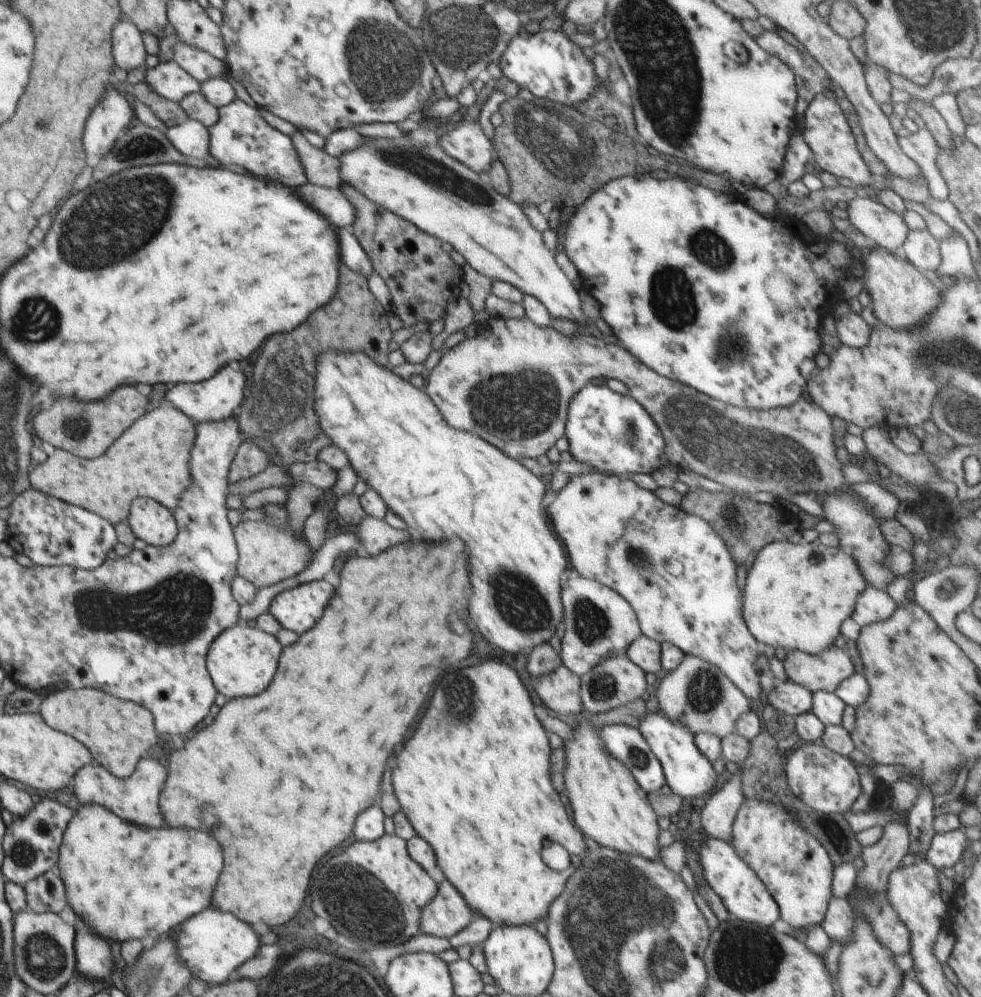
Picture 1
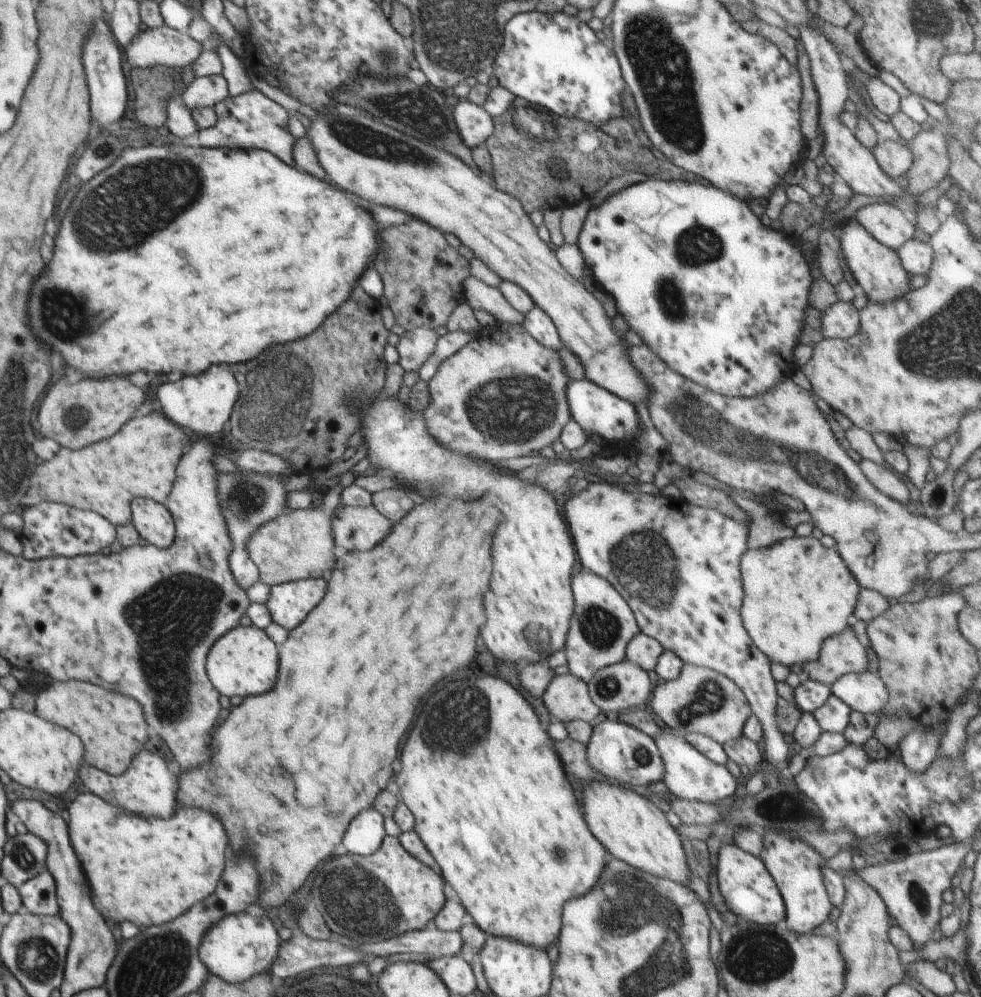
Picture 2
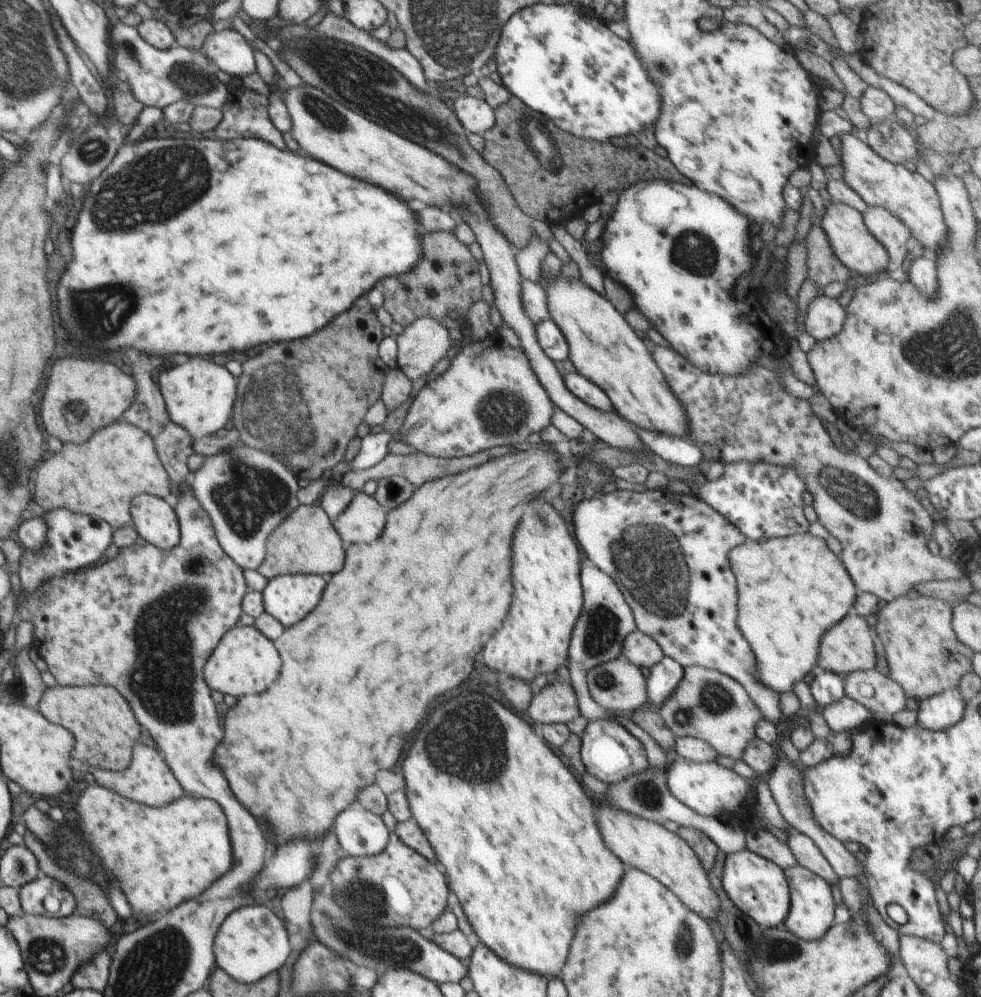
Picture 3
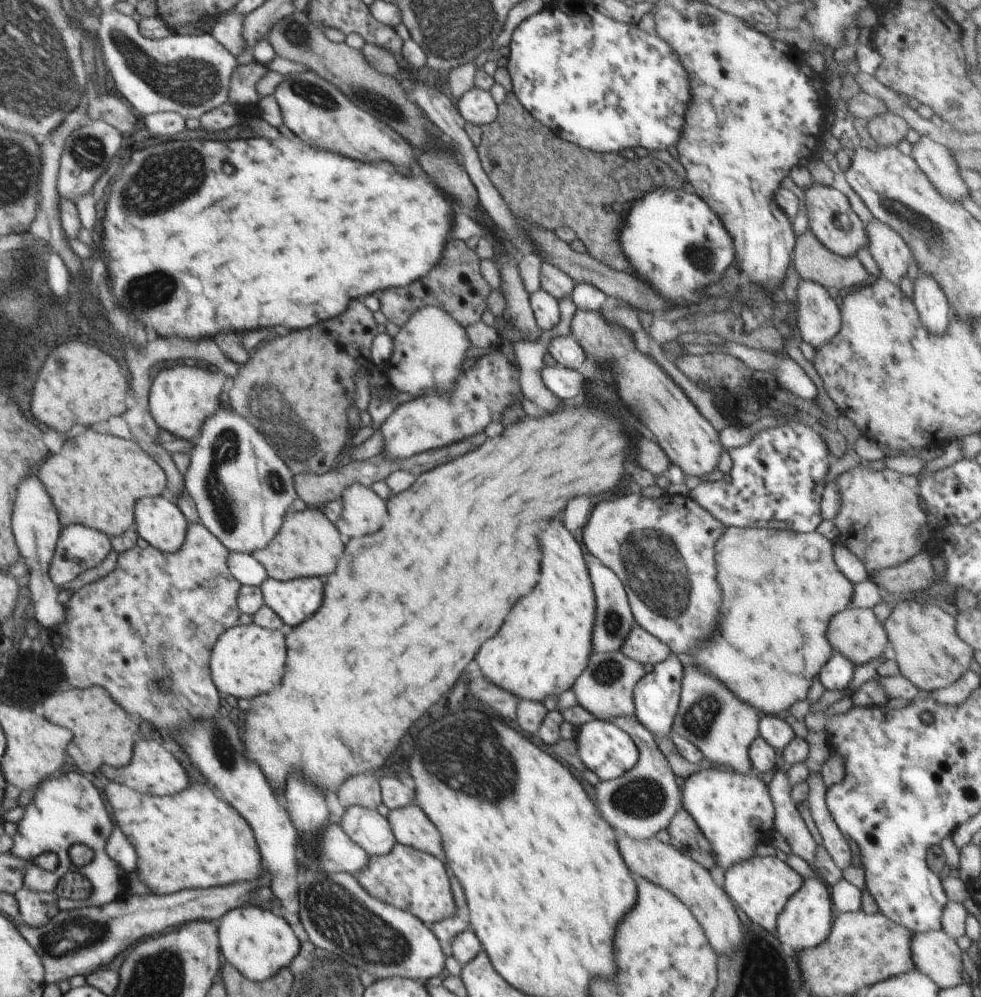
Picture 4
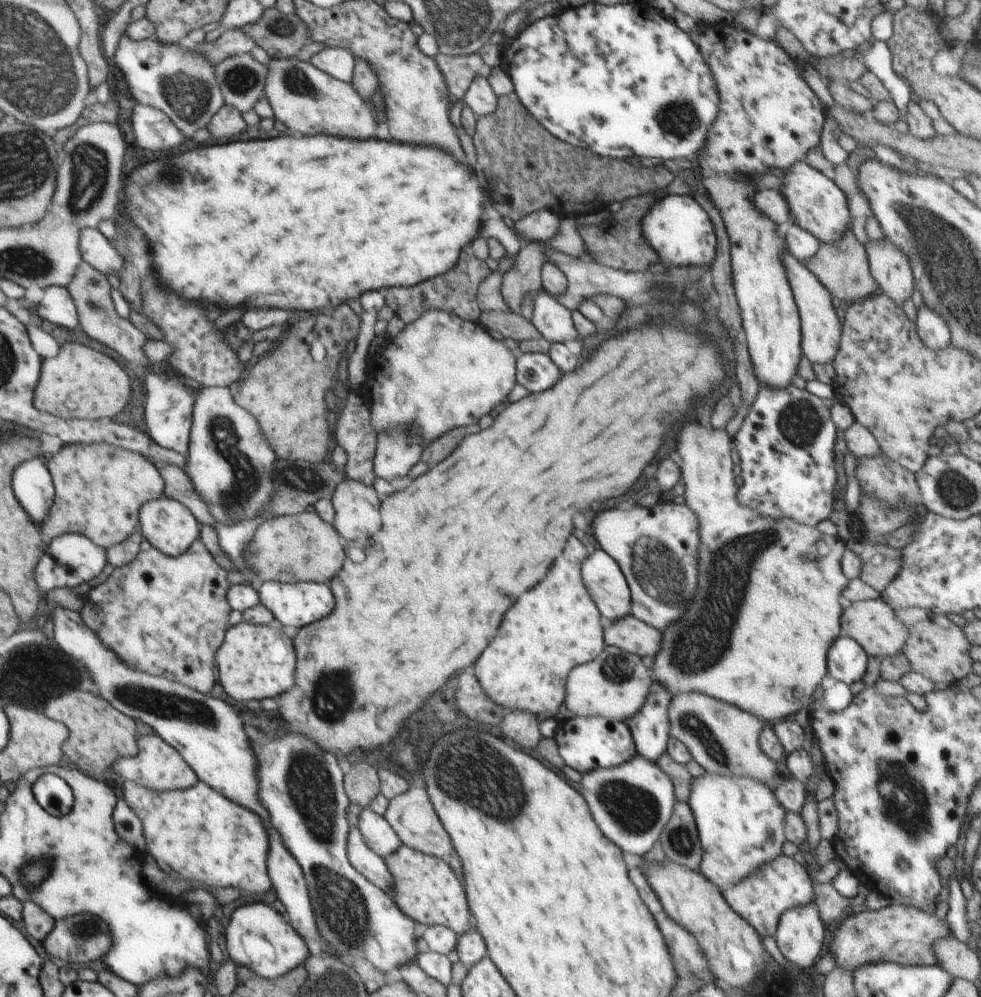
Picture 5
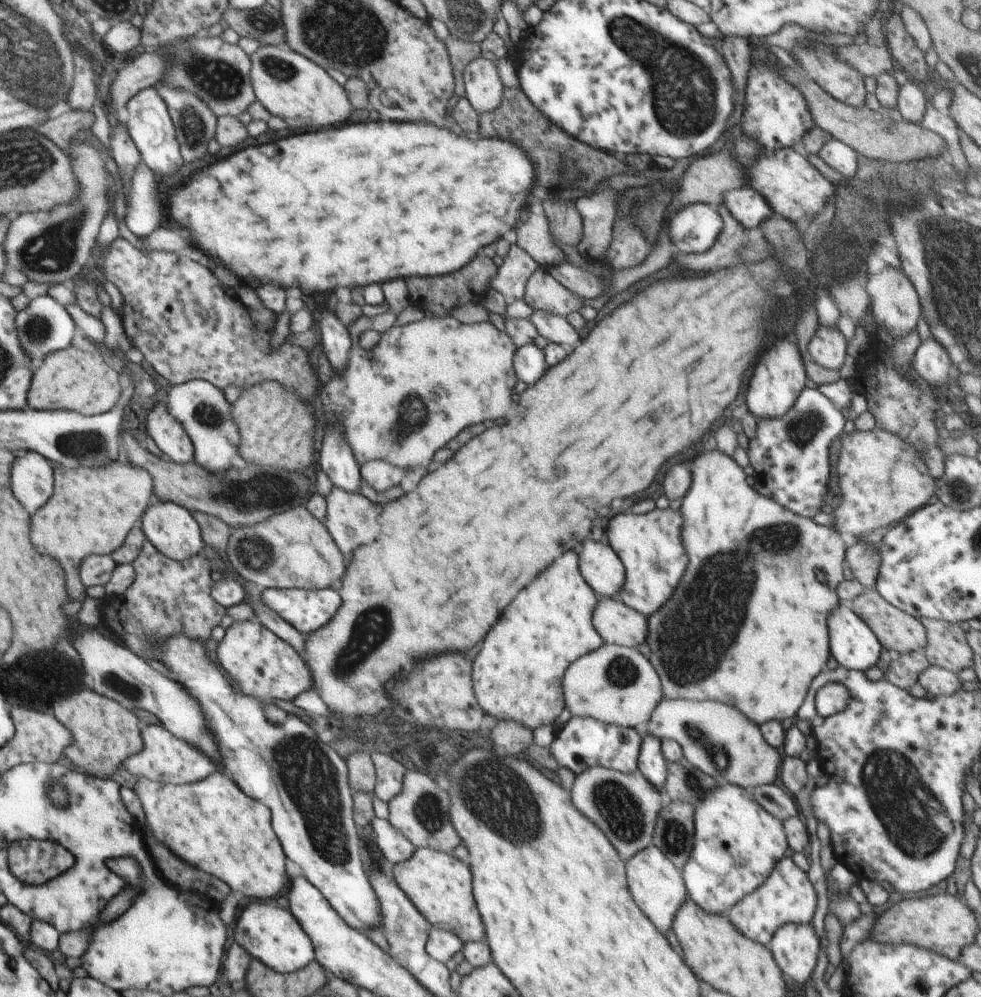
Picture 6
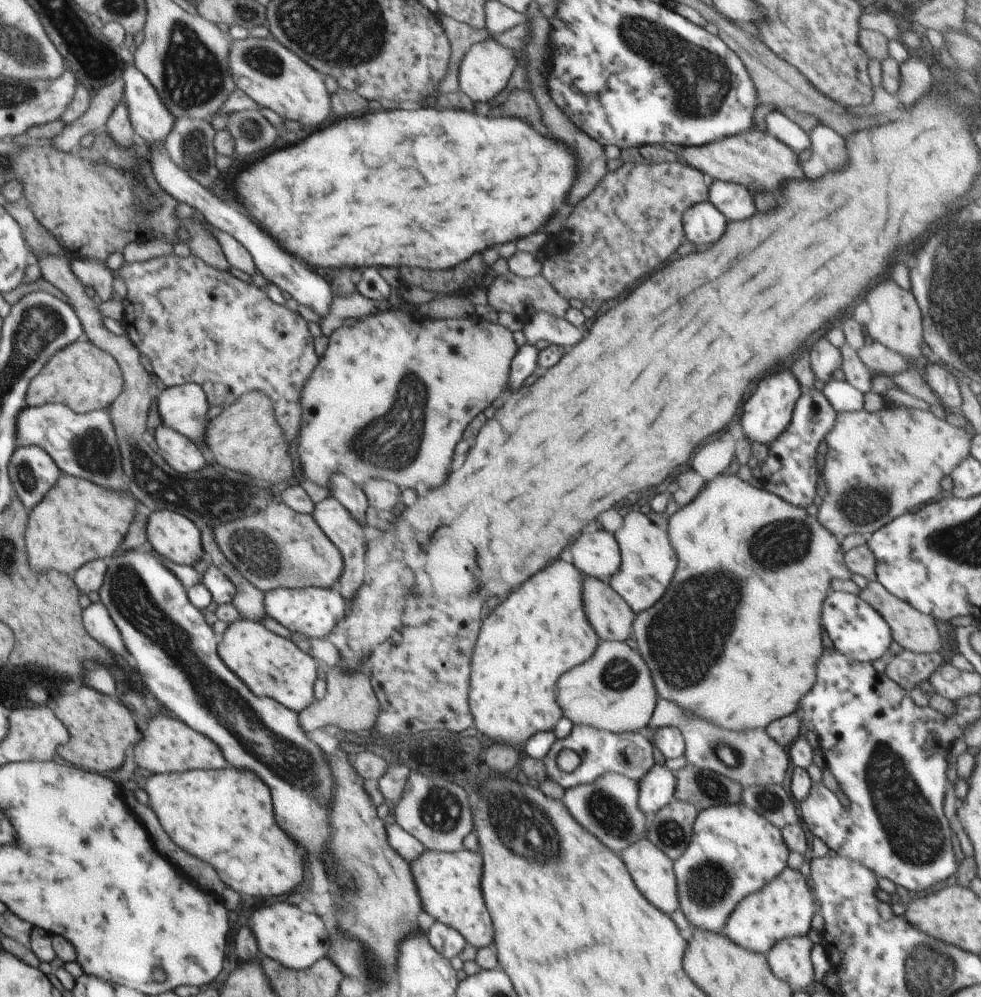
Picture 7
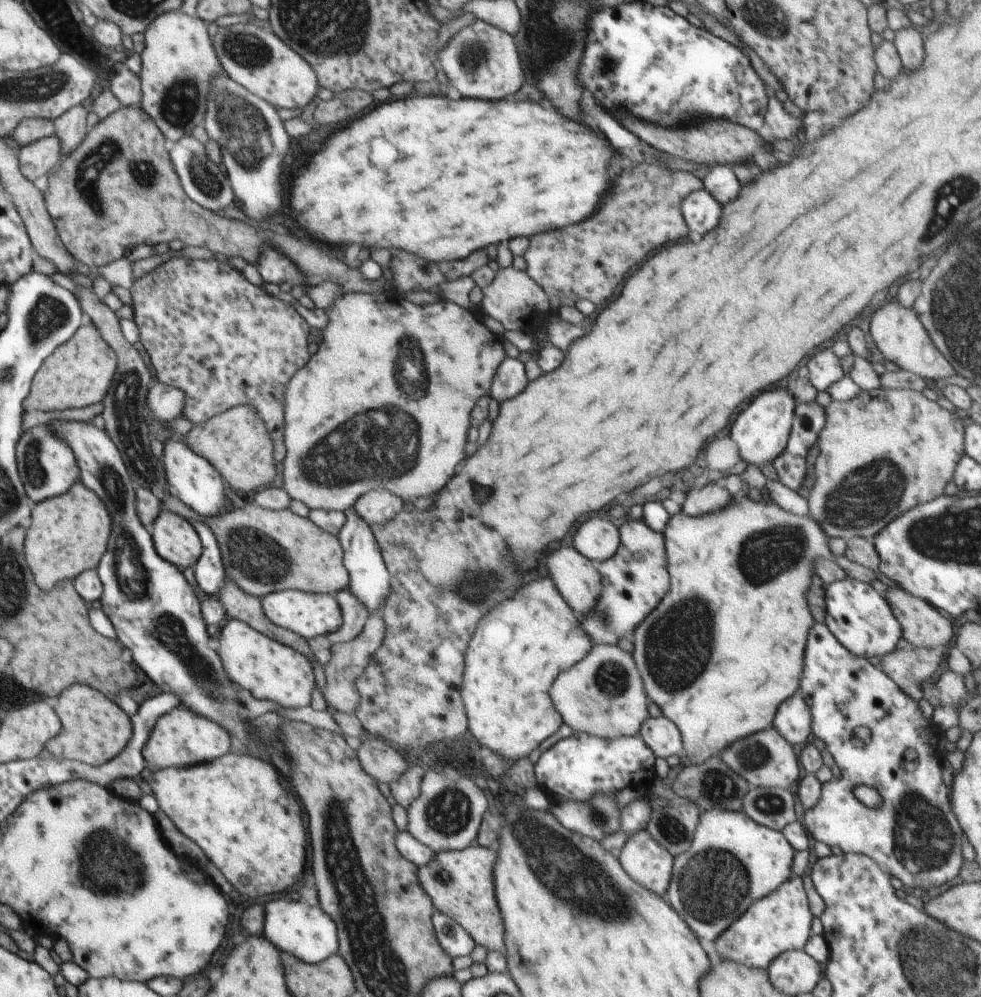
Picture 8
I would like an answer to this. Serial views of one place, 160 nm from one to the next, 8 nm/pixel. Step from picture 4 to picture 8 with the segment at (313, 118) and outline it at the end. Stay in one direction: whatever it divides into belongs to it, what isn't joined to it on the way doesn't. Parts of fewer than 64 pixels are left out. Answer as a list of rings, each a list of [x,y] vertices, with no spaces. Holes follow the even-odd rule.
[[[238,23],[220,27],[213,37],[213,43],[224,72],[234,82],[277,109],[303,109],[318,96],[320,86],[315,70],[267,25]]]

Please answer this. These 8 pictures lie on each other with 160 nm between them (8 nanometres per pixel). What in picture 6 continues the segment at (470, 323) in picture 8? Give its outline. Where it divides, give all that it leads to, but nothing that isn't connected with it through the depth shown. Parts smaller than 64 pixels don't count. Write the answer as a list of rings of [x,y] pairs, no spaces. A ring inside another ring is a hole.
[[[452,316],[448,317],[428,317],[421,321],[408,323],[404,326],[394,324],[386,332],[380,334],[381,339],[376,347],[364,349],[360,346],[352,347],[350,351],[349,363],[346,372],[341,377],[334,375],[328,384],[324,384],[320,398],[325,409],[325,417],[329,420],[325,425],[325,430],[330,423],[342,423],[343,435],[347,436],[347,443],[350,443],[351,450],[358,466],[362,466],[366,461],[372,459],[384,459],[400,468],[414,468],[414,466],[428,466],[432,456],[448,444],[462,428],[484,422],[484,420],[500,420],[506,418],[506,412],[512,408],[512,394],[516,386],[517,376],[513,367],[513,358],[516,352],[516,345],[512,339],[500,331],[490,322],[462,324]]]

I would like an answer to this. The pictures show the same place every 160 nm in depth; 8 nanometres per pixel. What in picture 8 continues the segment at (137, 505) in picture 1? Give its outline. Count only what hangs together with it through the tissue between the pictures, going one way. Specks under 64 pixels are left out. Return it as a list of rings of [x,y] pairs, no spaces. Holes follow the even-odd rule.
[[[161,509],[150,533],[156,552],[181,571],[193,567],[202,554],[203,546],[196,529],[171,510]]]

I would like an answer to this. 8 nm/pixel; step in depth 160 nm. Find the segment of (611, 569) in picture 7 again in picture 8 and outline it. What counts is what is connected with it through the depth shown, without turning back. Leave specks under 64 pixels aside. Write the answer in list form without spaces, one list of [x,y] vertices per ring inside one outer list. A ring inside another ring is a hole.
[[[592,518],[580,524],[572,538],[572,547],[596,564],[615,555],[619,547],[619,528],[608,520]]]

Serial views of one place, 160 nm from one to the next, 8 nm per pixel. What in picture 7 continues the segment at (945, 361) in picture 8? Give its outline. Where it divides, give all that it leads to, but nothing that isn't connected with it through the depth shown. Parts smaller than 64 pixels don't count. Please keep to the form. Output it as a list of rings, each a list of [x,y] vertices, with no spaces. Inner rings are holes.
[[[884,280],[868,291],[865,301],[870,308],[866,330],[873,340],[899,352],[904,358],[915,358],[921,364],[928,351],[923,340],[923,316],[912,291],[903,289],[892,280]]]

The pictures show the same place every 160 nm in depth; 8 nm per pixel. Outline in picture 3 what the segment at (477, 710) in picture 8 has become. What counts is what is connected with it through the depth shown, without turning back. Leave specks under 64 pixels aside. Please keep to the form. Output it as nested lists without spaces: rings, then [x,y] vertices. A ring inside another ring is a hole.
[[[544,498],[526,504],[512,540],[514,594],[510,612],[482,648],[488,668],[530,683],[538,675],[556,674],[559,666],[567,664],[570,634],[573,635],[584,606],[580,550],[576,543],[562,516]]]

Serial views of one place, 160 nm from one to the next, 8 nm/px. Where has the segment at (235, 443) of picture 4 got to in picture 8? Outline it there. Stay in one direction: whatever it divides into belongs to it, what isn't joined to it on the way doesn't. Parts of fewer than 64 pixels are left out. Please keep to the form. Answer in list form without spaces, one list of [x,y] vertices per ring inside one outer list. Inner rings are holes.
[[[156,382],[147,394],[147,406],[161,422],[180,418],[187,402],[187,394],[179,388]]]

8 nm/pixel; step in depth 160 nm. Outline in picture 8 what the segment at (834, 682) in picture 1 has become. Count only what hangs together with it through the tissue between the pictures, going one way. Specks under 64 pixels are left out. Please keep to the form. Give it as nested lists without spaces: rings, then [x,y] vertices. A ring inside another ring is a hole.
[[[892,584],[882,596],[901,624],[904,640],[925,649],[953,644],[952,622],[940,614],[940,609]]]

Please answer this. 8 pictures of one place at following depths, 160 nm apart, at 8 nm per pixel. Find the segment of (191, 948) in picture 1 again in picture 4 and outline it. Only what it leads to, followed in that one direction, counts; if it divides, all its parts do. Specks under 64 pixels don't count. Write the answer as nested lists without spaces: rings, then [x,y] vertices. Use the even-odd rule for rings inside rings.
[[[258,906],[234,908],[226,912],[216,926],[223,961],[232,964],[238,972],[242,972],[243,976],[252,981],[264,981],[278,971],[288,969],[290,962],[300,952],[301,943],[292,926],[284,918]]]

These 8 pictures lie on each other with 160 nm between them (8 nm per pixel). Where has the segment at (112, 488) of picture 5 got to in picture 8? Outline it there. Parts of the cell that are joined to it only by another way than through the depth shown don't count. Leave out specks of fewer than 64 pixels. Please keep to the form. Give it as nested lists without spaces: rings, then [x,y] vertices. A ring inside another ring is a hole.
[[[80,480],[65,493],[37,502],[31,510],[32,520],[26,534],[26,562],[42,590],[56,582],[74,578],[82,571],[96,569],[107,549],[112,532],[112,518],[103,500]]]

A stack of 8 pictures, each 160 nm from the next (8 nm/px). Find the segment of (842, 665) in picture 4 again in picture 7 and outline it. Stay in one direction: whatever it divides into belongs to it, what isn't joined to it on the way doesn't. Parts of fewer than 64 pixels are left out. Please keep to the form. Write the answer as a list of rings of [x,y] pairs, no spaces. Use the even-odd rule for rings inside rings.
[[[831,590],[824,599],[821,610],[821,623],[828,632],[836,651],[861,663],[872,663],[888,655],[890,642],[893,640],[889,624],[882,615],[861,597],[852,593]]]

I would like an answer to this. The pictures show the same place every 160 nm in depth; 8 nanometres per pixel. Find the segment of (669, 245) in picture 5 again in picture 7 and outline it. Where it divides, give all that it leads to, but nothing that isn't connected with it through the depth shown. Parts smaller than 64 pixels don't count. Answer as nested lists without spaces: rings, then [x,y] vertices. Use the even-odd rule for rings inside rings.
[[[709,200],[693,204],[683,214],[684,236],[696,246],[714,244],[724,234],[726,224],[724,214]]]

